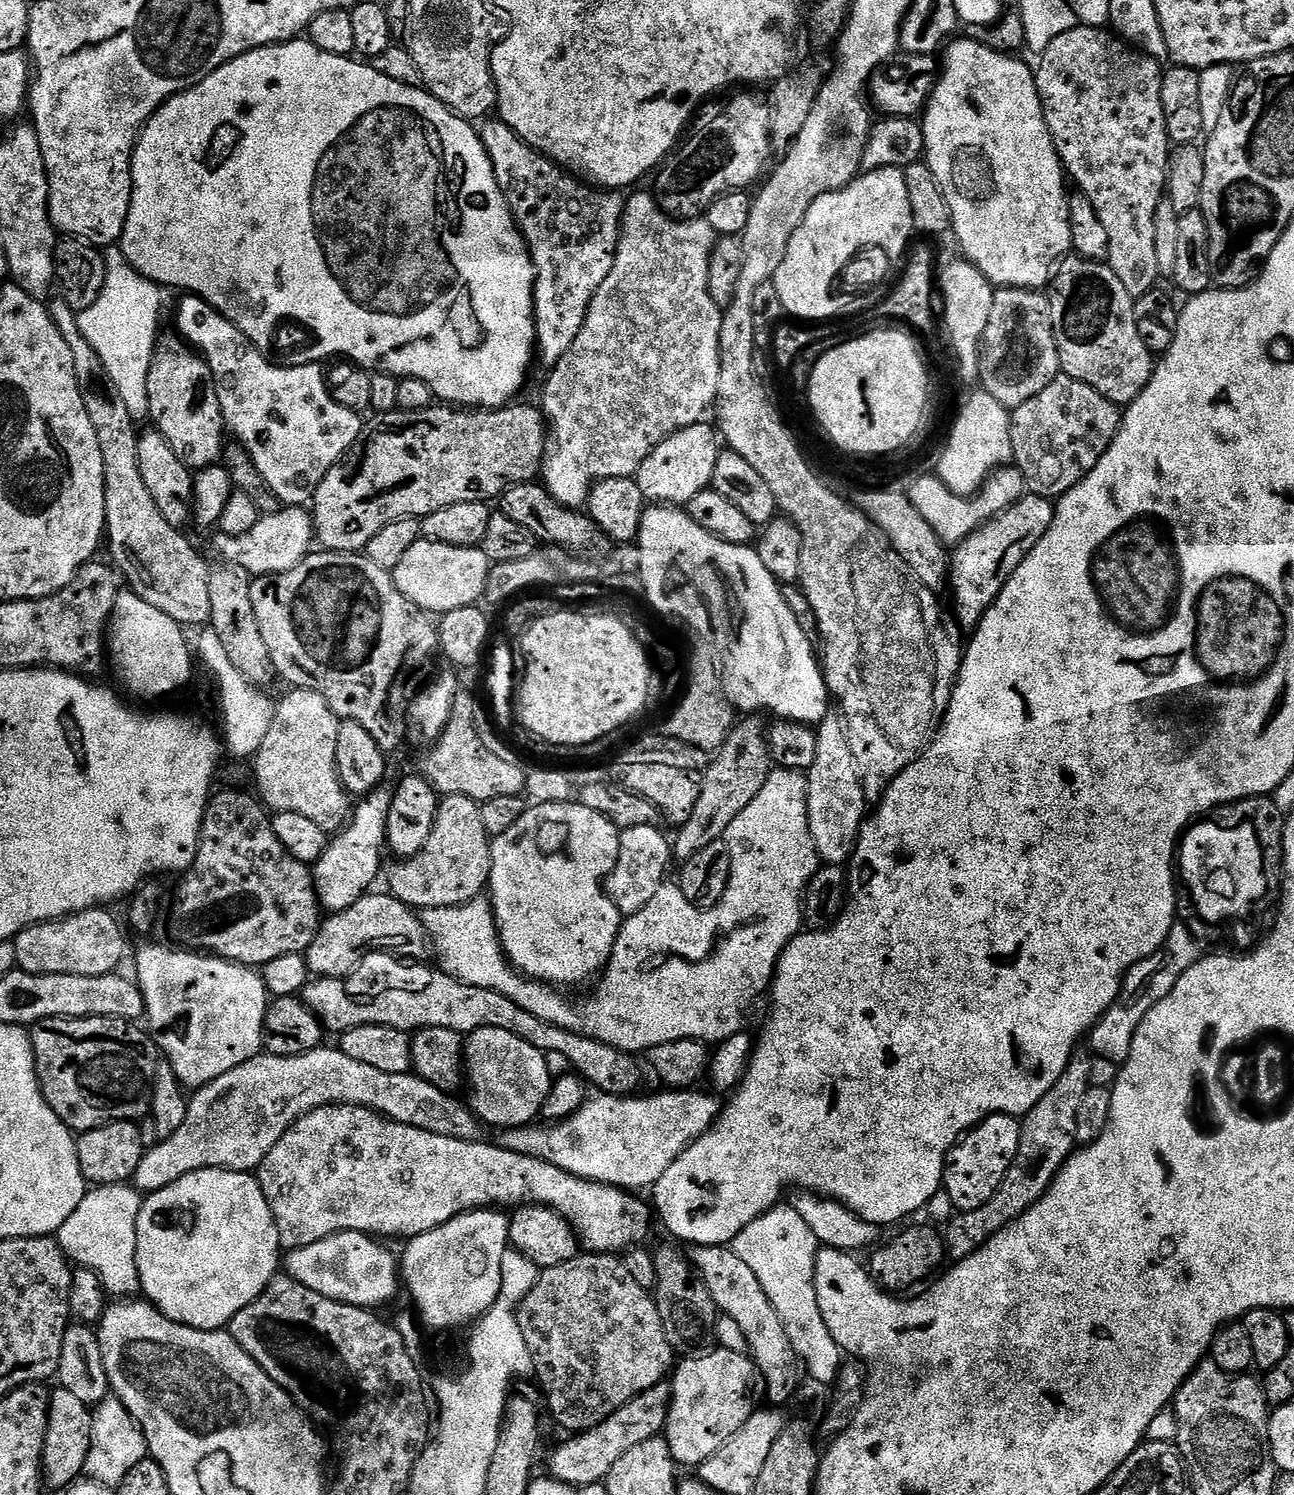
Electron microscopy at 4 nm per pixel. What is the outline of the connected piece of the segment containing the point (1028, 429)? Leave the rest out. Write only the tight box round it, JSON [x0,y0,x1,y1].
[1010,375,1121,498]

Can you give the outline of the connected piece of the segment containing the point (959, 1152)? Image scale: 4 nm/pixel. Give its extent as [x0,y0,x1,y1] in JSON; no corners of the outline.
[942,1116,1020,1210]

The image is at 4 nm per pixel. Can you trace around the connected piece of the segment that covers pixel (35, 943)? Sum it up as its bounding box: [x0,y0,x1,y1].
[14,907,124,974]

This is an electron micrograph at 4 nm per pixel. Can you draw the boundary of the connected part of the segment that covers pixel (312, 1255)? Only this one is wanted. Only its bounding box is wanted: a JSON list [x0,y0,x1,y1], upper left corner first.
[282,1232,402,1310]

